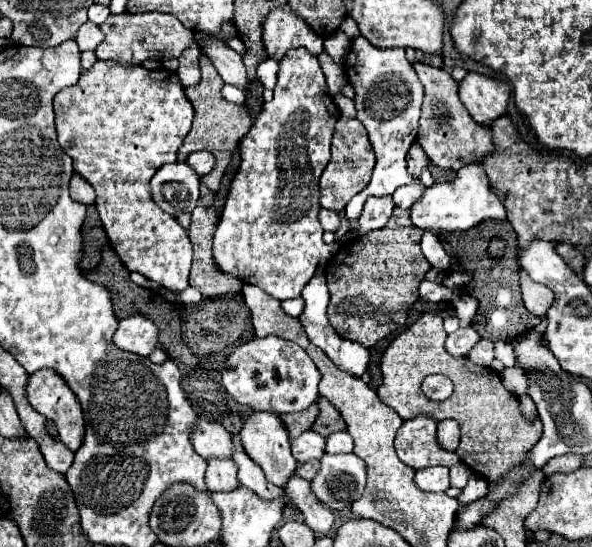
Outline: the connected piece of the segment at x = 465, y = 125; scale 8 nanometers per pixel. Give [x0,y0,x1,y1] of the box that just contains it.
[415,63,493,171]

